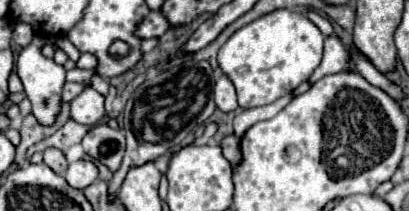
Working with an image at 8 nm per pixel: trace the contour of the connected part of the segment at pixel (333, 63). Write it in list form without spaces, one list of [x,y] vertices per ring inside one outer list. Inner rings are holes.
[[[332,35],[332,37],[328,37],[324,41],[324,57],[322,57],[322,63],[316,67],[316,71],[312,73],[310,83],[322,79],[324,75],[340,73],[340,71],[350,71],[350,69],[352,69],[352,63],[350,63],[346,47],[342,45],[342,41],[338,37]]]

